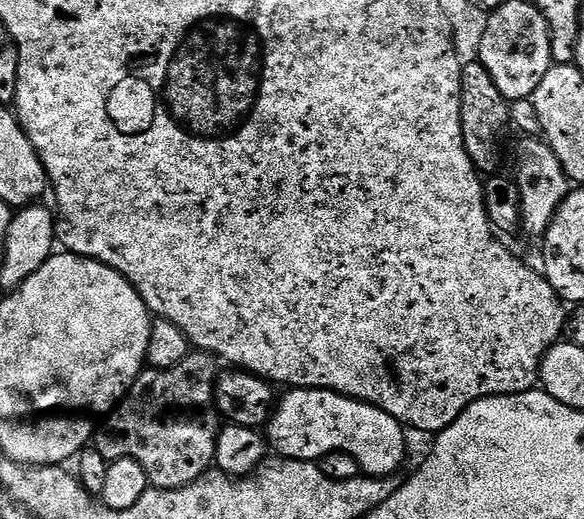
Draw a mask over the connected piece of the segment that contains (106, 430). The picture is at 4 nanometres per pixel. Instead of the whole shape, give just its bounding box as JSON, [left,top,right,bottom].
[93,351,221,489]

